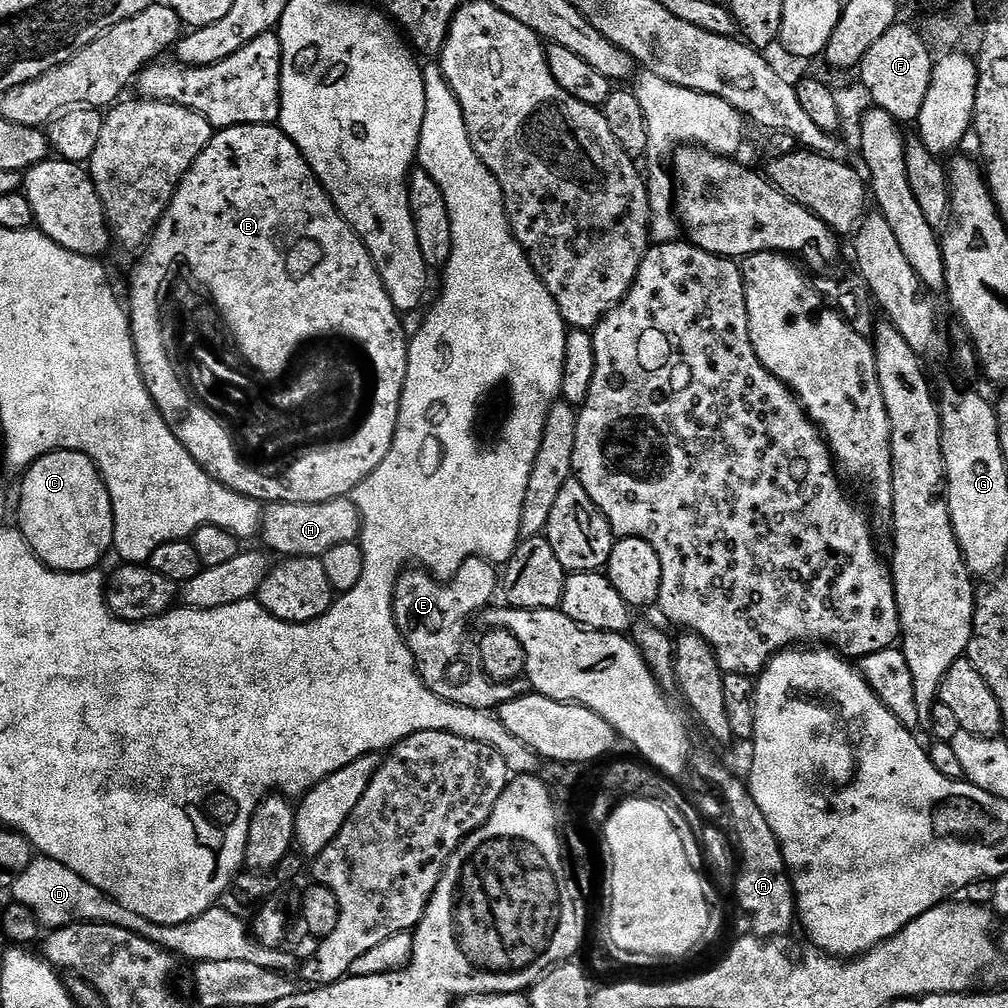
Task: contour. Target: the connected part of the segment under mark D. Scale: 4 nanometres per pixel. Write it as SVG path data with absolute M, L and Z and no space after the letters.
M37 855L26 866L26 874L22 874L10 889L10 896L15 903L26 906L38 918L41 929L55 930L77 921L86 924L109 924L130 930L160 948L179 958L181 961L192 960L193 965L202 962L251 962L254 966L262 966L266 970L274 970L281 974L299 973L301 957L292 952L284 952L283 947L268 948L261 944L255 935L228 908L213 906L198 918L181 924L154 924L114 902L104 892L99 892L90 882L86 882L74 870L62 866L62 862L54 862L54 858Z

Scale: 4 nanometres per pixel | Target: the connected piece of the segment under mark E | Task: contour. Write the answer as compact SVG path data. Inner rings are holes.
M475 556L466 561L458 570L458 574L447 582L441 582L430 572L405 570L400 573L394 590L396 625L404 634L404 641L408 644L410 654L416 663L416 672L422 678L422 682L438 698L458 706L466 706L470 710L490 712L499 709L500 705L510 702L518 695L516 684L499 684L488 677L482 666L477 637L475 635L472 637L472 628L468 625L475 612L477 614L483 613L493 603L492 595L495 592L497 595L497 565L490 560L484 560L481 556Z

